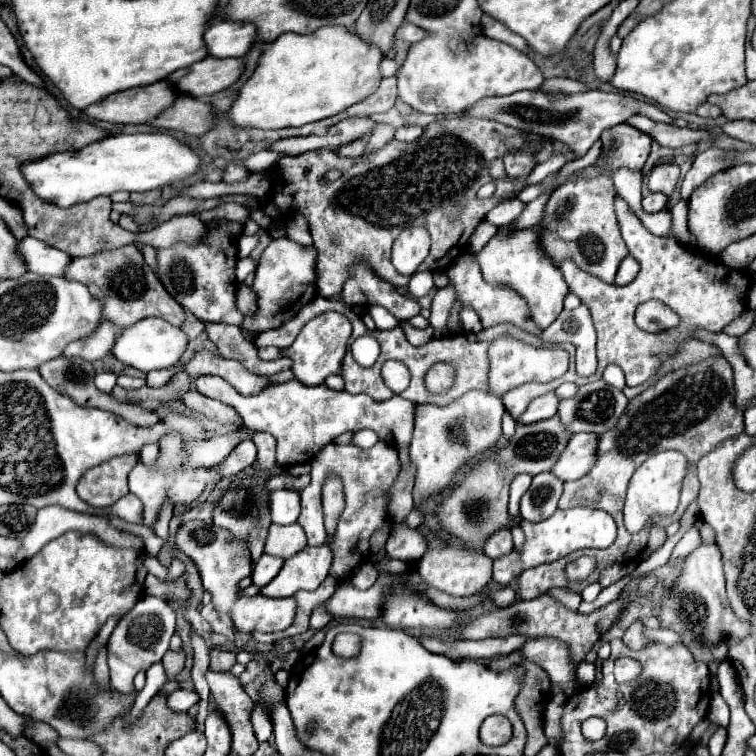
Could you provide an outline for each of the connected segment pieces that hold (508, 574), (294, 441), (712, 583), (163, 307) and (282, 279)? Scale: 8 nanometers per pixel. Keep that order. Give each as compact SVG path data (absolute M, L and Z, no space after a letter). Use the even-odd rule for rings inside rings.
M590 507L558 509L552 517L544 519L540 523L530 523L530 521L522 519L520 527L522 527L524 537L526 537L521 551L514 548L508 555L494 561L492 581L496 585L500 585L500 587L510 585L514 579L518 579L518 575L522 571L526 571L530 567L562 559L562 557L566 557L568 553L572 553L576 549L586 549L586 547L604 549L604 547L610 547L614 543L614 539L616 539L616 523L610 517L610 513L590 509Z
M202 375L194 381L196 391L210 399L218 399L232 405L244 419L244 425L252 431L266 431L278 441L276 459L280 465L290 467L296 463L312 461L314 453L324 445L332 443L344 431L372 429L378 433L380 441L392 445L394 449L410 447L412 427L414 427L414 403L394 395L388 401L374 401L368 395L352 395L348 391L332 391L326 385L308 387L292 379L280 385L270 385L258 395L240 395L222 377Z
M702 545L686 557L676 587L670 589L664 597L660 621L666 629L680 633L692 655L706 663L726 659L728 649L752 633L752 625L740 621L730 609L726 597L722 553L716 545Z
M126 245L126 247L120 247L120 249L110 251L110 253L100 253L98 257L72 259L64 277L88 285L90 293L94 297L98 297L100 301L104 301L104 317L108 321L112 321L116 327L134 325L146 317L160 317L160 319L180 327L186 319L186 311L162 287L162 283L158 281L154 271L146 265L142 251L136 245ZM94 265L98 265L98 269L92 269ZM98 273L102 273L108 281L104 287L94 287L94 277Z
M288 237L282 239L274 239L266 251L262 253L260 261L258 261L258 269L256 269L256 279L254 279L254 293L258 295L258 309L252 315L246 315L242 321L242 329L252 331L254 335L270 331L270 329L278 329L284 321L284 317L278 317L282 313L286 313L296 301L302 299L302 305L308 305L314 297L316 297L316 281L318 281L318 273L316 273L316 249L312 247L304 247Z

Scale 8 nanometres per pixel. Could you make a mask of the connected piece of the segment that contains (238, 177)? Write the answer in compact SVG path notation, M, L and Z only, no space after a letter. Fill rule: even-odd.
M228 165L222 173L222 179L226 183L234 183L234 181L242 181L248 177L248 171L244 167L238 167L238 165Z

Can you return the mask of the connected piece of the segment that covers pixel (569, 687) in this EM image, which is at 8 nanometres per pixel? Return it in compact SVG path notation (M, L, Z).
M540 637L528 641L520 651L524 657L540 665L554 683L566 683L562 685L562 689L568 697L572 697L578 691L580 685L576 679L578 665L570 661L570 651L566 649L566 645L562 645L562 641L552 637Z

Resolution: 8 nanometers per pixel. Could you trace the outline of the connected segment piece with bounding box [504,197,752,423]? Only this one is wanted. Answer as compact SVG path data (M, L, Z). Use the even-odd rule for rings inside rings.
M616 197L614 209L616 209L622 237L626 239L626 245L630 249L630 255L640 263L638 277L628 285L618 287L618 285L604 283L602 279L598 279L582 269L576 269L574 261L570 261L570 259L560 265L564 279L570 285L570 291L576 293L580 297L580 301L592 313L594 327L598 333L598 371L592 377L578 377L578 373L574 371L574 347L564 345L570 353L570 369L564 377L560 377L548 385L536 385L536 383L522 385L504 397L506 411L514 417L516 423L518 423L520 413L526 411L528 403L534 397L544 395L546 391L552 391L566 381L572 381L578 385L598 381L602 377L602 371L610 363L616 363L622 367L622 371L626 373L626 385L646 383L650 377L656 375L658 367L668 357L674 357L678 353L680 345L686 339L694 339L696 329L720 333L728 323L732 323L736 317L740 317L740 313L746 309L746 293L748 293L748 287L752 281L742 281L740 285L732 285L732 283L728 283L728 275L722 277L722 273L714 273L714 275L704 273L700 269L702 265L716 265L716 269L720 271L724 263L718 257L706 255L696 247L684 247L674 239L662 239L662 237L652 235L622 197ZM650 299L666 303L680 317L678 327L672 327L660 335L650 335L650 333L638 329L634 323L634 311L640 303L646 303Z

